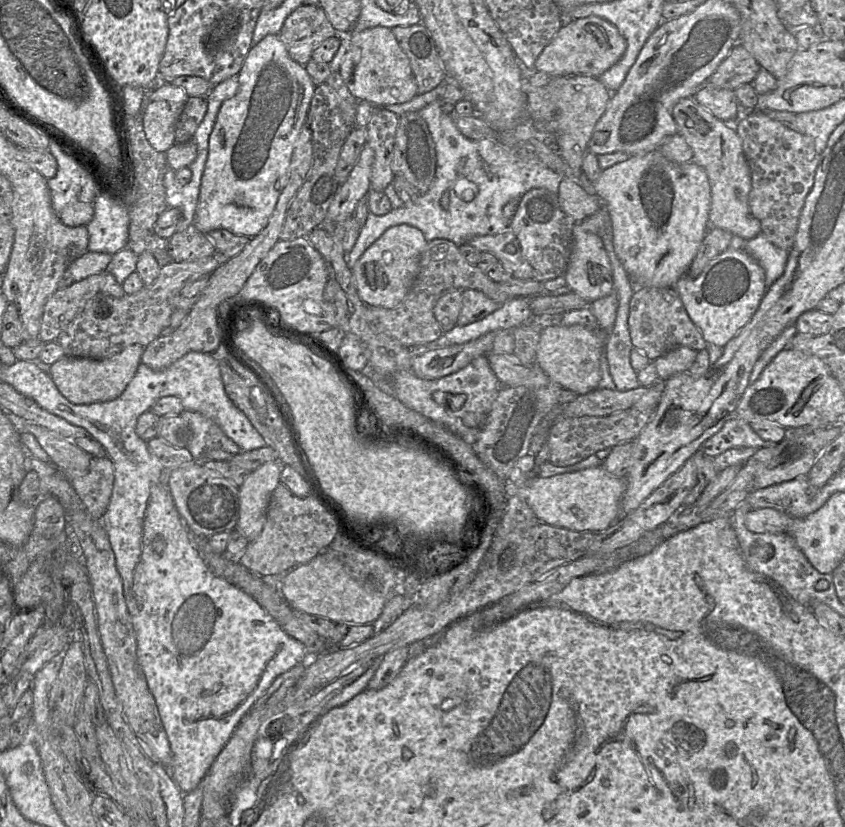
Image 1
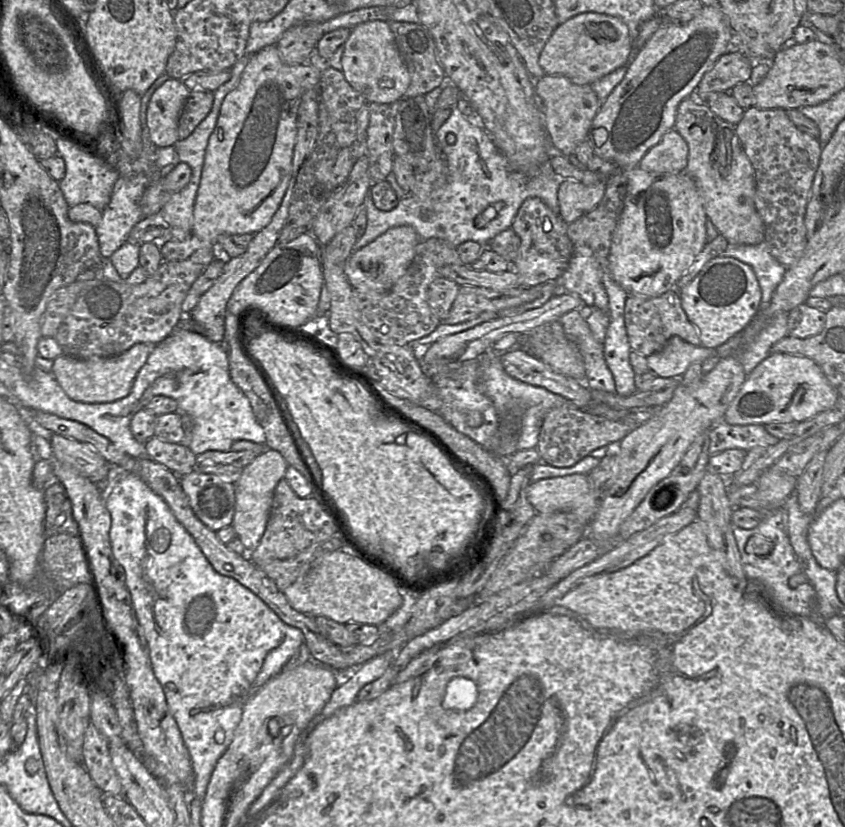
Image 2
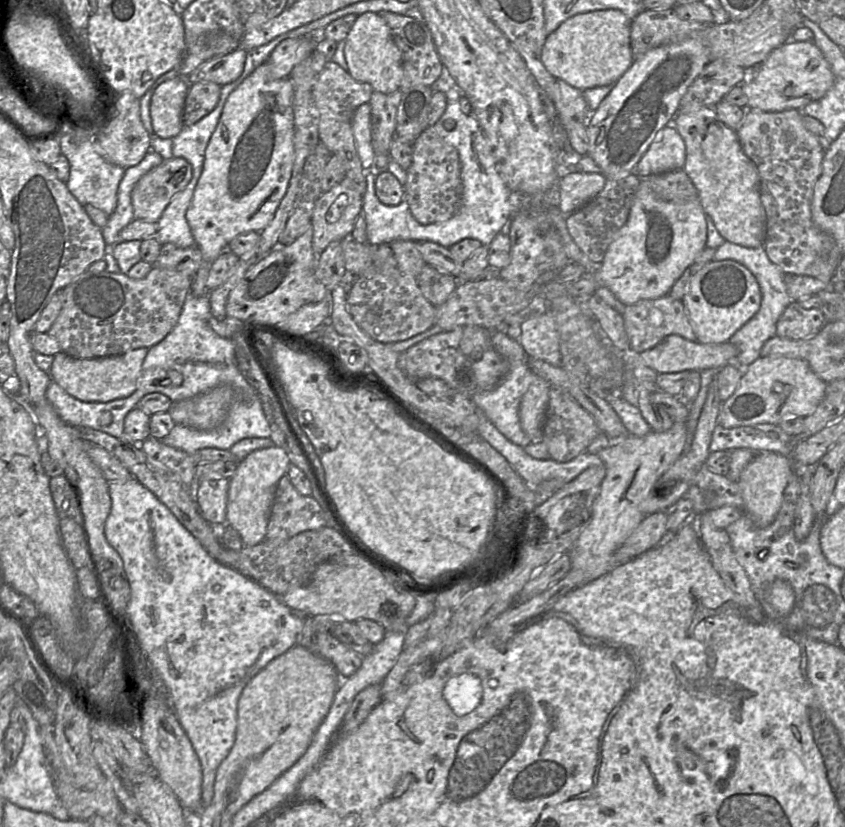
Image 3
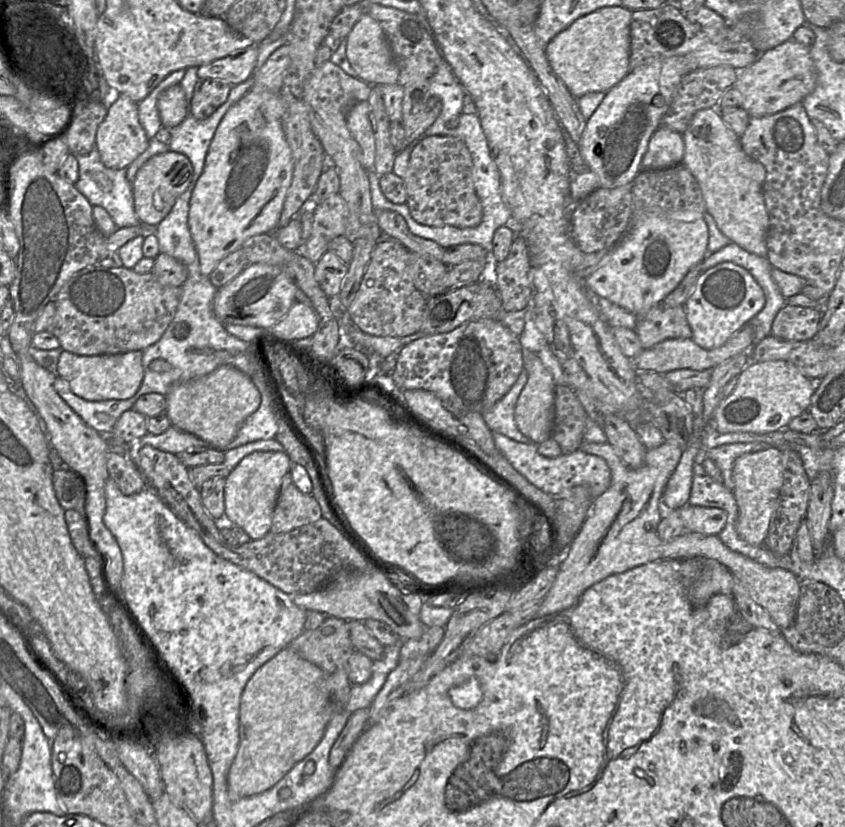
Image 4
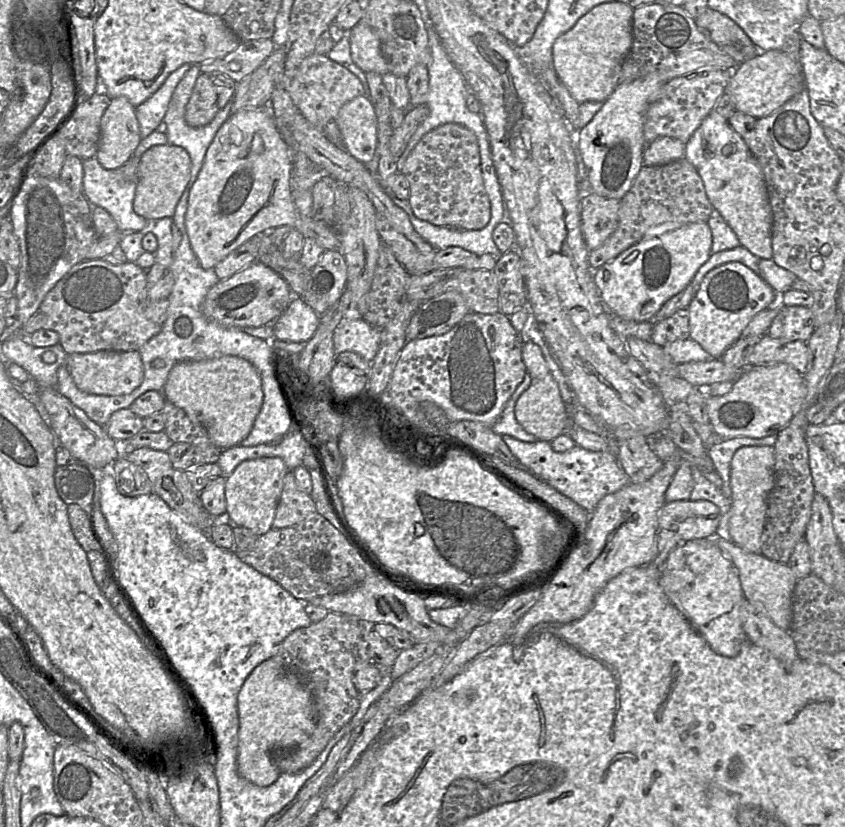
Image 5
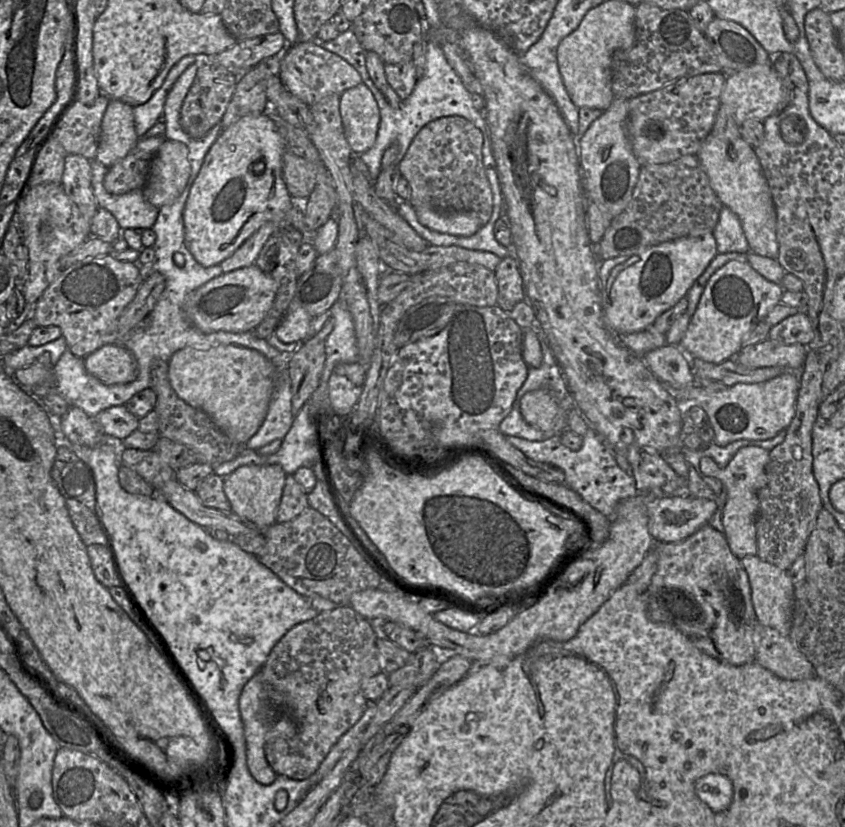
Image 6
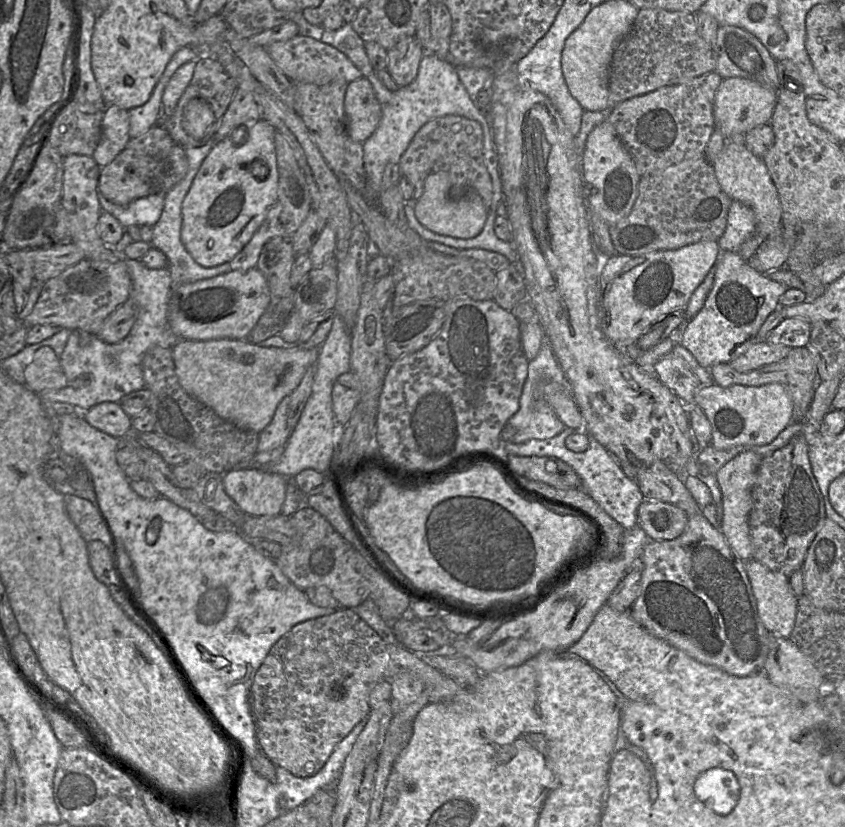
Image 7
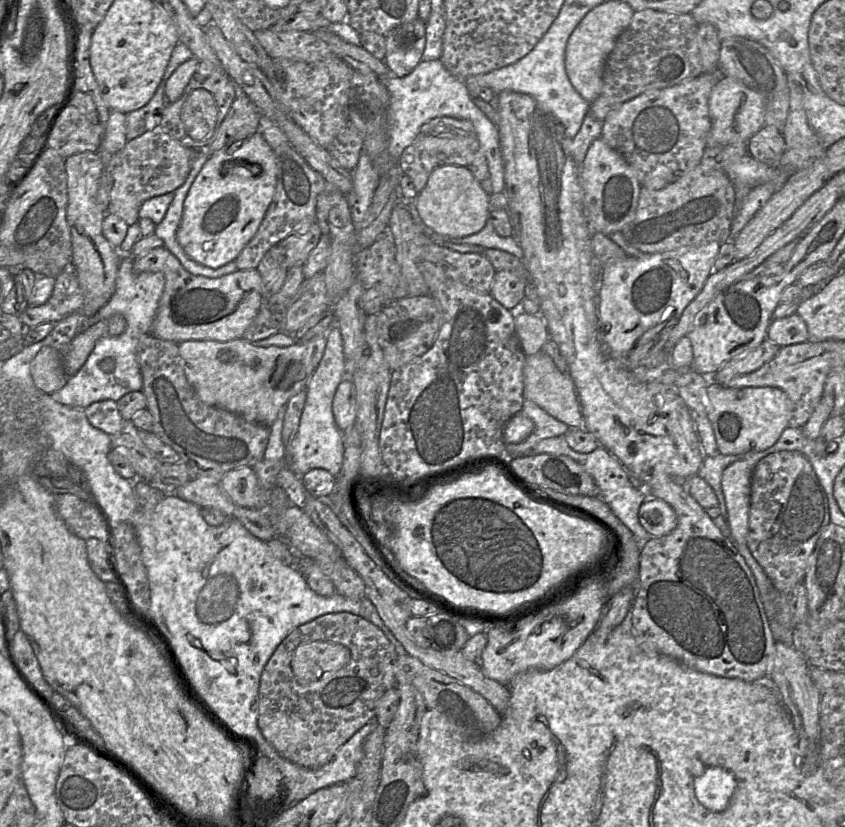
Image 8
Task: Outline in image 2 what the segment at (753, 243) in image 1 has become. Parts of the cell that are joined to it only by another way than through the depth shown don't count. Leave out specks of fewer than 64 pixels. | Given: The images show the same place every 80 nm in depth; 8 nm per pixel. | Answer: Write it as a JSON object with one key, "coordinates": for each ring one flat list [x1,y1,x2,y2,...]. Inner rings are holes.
{"coordinates":[[766,241,755,245,728,243,722,256,736,258,753,269,762,291,759,311,766,308,787,271,787,267,772,256]]}

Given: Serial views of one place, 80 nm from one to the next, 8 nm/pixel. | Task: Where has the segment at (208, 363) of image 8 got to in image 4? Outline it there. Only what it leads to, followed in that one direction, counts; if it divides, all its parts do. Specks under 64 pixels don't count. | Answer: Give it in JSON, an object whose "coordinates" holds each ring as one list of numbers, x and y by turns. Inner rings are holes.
{"coordinates":[[225,364,206,375,173,385,166,401,166,414,172,426,222,450,236,437,244,421,259,408,261,394,247,374]]}

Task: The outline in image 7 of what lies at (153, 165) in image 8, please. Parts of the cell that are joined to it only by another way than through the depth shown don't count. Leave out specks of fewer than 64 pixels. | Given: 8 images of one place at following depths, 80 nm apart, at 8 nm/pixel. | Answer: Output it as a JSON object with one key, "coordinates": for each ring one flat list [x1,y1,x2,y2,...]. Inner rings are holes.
{"coordinates":[[161,125,151,127,142,135,131,138,126,147,111,163,101,168,98,190,103,196,118,205,151,194,163,193,163,177,166,175,166,159,175,141]]}

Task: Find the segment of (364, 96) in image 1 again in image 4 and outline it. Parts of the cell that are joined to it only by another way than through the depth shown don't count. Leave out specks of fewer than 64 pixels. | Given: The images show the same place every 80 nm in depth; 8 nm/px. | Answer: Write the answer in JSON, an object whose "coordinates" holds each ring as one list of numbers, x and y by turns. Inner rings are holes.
{"coordinates":[[368,13,356,22,346,41,346,55,357,78,371,86,398,83,399,69,383,29]]}

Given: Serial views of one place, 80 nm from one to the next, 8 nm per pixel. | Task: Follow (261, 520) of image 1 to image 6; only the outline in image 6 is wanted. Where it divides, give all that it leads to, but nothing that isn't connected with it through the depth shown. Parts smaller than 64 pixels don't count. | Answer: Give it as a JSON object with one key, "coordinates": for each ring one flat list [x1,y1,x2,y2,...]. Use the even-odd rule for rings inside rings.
{"coordinates":[[243,465,224,478,224,492,231,504,231,511,253,522,261,529,276,523,276,514,281,501,286,473,281,466]]}

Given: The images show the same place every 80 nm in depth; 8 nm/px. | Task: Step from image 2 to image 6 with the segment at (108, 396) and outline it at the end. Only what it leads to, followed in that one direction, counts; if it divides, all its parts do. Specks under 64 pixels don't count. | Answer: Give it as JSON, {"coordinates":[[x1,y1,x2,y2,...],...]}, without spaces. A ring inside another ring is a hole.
{"coordinates":[[104,345,83,360,87,372,105,385,133,382,139,373,135,356,122,346]]}

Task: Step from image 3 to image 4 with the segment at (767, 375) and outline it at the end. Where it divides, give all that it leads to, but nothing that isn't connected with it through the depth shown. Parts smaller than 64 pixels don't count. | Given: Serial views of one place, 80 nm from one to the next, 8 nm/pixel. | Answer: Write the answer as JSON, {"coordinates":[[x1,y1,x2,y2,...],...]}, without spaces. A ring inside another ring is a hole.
{"coordinates":[[772,360,765,362,750,362,738,376,737,385,728,397,717,406,712,417,712,424,720,433,753,432,768,433,786,429,789,422,809,409,816,382,803,375,791,362]]}

